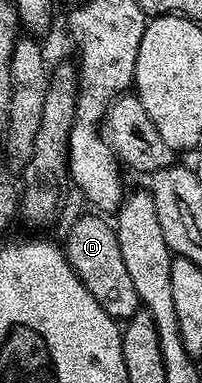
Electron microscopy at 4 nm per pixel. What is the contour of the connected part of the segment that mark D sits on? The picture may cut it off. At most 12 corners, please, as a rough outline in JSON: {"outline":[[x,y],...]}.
{"outline":[[102,215],[67,232],[69,266],[117,322],[140,311]]}

